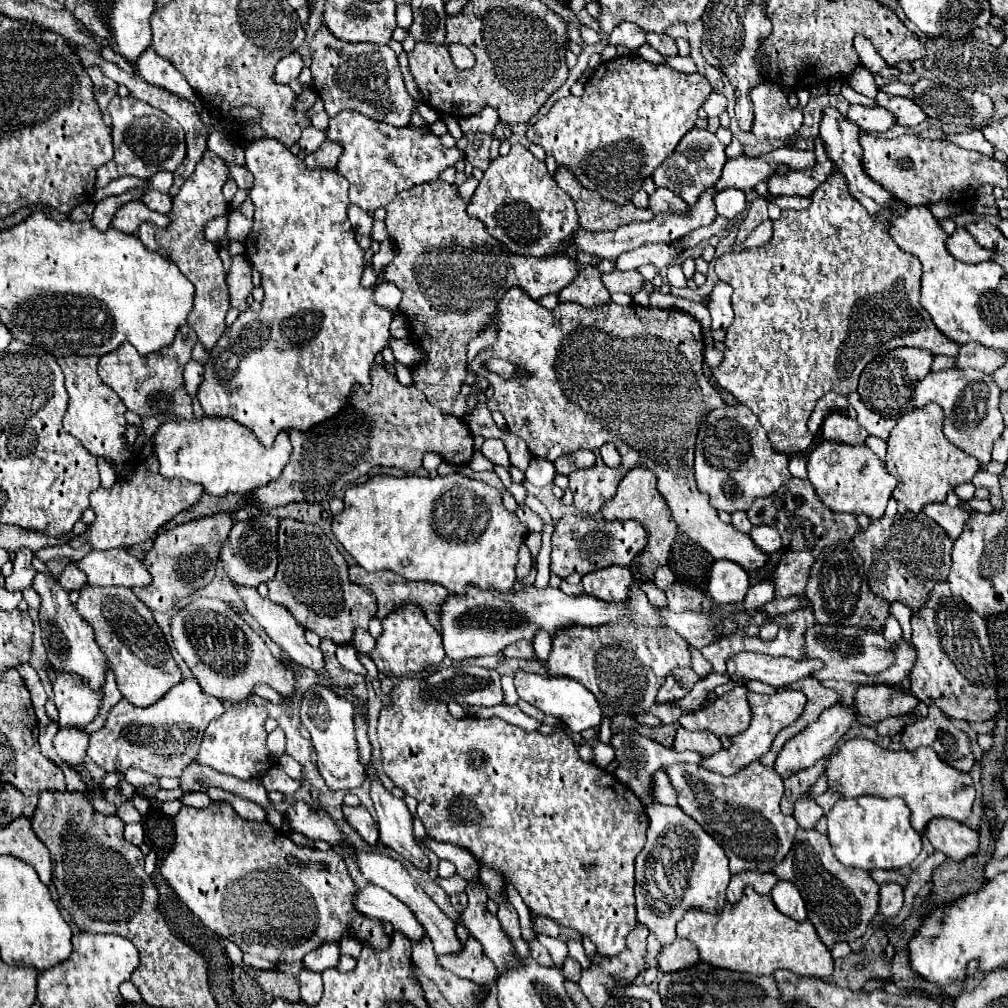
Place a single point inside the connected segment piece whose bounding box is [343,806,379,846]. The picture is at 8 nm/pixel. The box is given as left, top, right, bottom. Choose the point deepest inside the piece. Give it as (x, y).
(359, 817)

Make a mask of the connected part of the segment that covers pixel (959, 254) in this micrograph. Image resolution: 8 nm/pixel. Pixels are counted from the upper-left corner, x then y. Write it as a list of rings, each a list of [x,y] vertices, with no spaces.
[[[957,226],[955,232],[947,238],[947,250],[957,260],[963,260],[963,262],[969,262],[969,264],[977,264],[977,262],[993,258],[993,252],[979,246],[975,242],[975,238],[963,226]]]

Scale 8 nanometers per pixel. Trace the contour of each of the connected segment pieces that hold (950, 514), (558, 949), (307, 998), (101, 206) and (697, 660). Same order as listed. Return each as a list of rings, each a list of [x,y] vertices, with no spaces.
[[[941,502],[941,504],[929,504],[929,506],[925,506],[923,512],[931,520],[935,520],[951,536],[951,540],[955,540],[961,534],[965,522],[969,520],[967,512],[963,512],[961,508],[951,508],[945,502]]]
[[[543,934],[537,935],[539,942],[544,945],[551,956],[555,958],[555,962],[559,964],[559,966],[563,966],[563,960],[568,956],[568,948],[565,942],[545,936]]]
[[[301,970],[299,984],[301,984],[301,1002],[315,1006],[321,1000],[321,994],[323,994],[321,974],[311,972],[311,970]]]
[[[133,189],[119,196],[111,195],[103,198],[103,200],[97,202],[97,206],[95,206],[95,212],[93,212],[93,216],[91,216],[91,224],[93,224],[95,228],[99,228],[99,230],[107,230],[109,224],[111,224],[111,220],[113,220],[113,216],[115,216],[115,212],[117,212],[117,208],[119,208],[121,204],[125,204],[125,202],[133,199],[142,199],[141,190]]]
[[[689,648],[691,650],[691,668],[701,676],[701,678],[705,678],[712,672],[711,664],[701,656],[701,652],[697,650],[697,648]]]

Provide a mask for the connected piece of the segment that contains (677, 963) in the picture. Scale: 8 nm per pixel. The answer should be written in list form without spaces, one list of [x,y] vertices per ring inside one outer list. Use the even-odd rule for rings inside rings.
[[[677,938],[671,946],[665,946],[659,954],[659,968],[663,972],[675,972],[681,968],[691,968],[693,964],[697,964],[699,960],[699,952],[697,946],[689,940]]]

